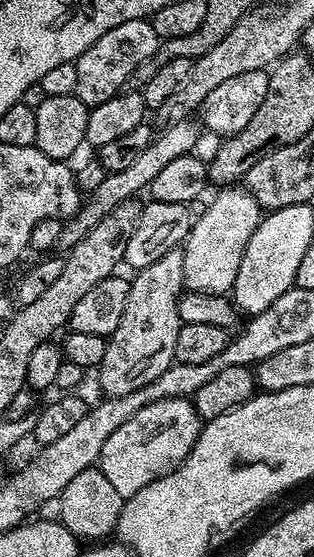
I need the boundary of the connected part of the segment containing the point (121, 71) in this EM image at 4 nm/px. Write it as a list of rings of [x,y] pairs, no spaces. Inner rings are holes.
[[[140,18],[139,20],[127,20],[119,26],[121,34],[119,38],[107,36],[106,34],[95,44],[91,44],[91,52],[83,56],[83,60],[77,60],[77,83],[73,89],[79,100],[90,108],[103,104],[103,100],[111,100],[111,96],[122,93],[127,76],[139,68],[143,60],[147,60],[157,51],[159,39],[152,21]],[[119,46],[125,46],[119,50]]]

